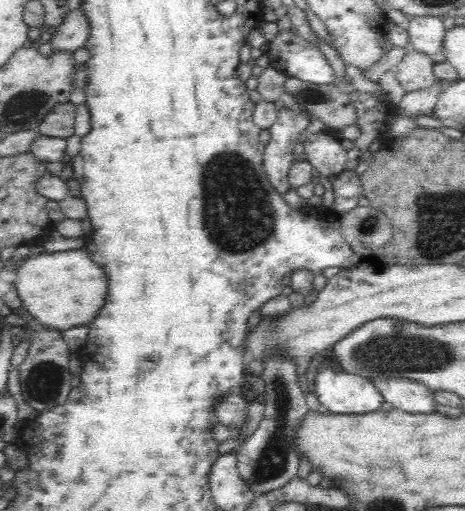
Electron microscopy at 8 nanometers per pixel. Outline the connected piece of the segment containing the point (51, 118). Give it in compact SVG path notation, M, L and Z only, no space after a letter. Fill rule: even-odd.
M70 101L56 104L39 123L39 132L48 137L66 139L74 132L76 106Z

